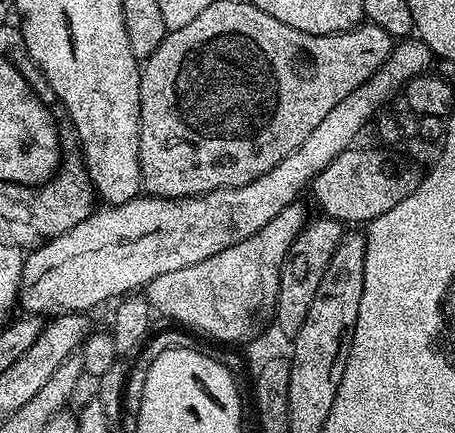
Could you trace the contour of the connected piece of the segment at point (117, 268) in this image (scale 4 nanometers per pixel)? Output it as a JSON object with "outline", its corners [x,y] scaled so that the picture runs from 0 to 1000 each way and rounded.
{"outline":[[[921,90],[873,92],[862,106],[862,125],[853,129],[848,145],[840,145],[835,162],[831,162],[811,187],[796,192],[796,201],[769,210],[769,219],[760,219],[760,229],[752,229],[752,238],[743,238],[743,247],[734,247],[734,256],[725,256],[725,266],[716,266],[716,275],[708,275],[708,284],[699,284],[699,293],[690,293],[690,303],[681,303],[679,316],[664,330],[664,339],[655,339],[655,349],[637,349],[637,358],[629,358],[629,367],[620,367],[620,376],[607,379],[604,386],[593,386],[593,395],[585,395],[585,404],[567,404],[567,413],[558,413],[532,432],[481,436],[479,441],[446,446],[433,455],[336,455],[332,450],[310,450],[292,460],[292,464],[279,464],[266,473],[220,478],[229,483],[213,480],[209,487],[196,492],[189,506],[180,506],[180,515],[154,524],[154,533],[145,533],[136,543],[127,543],[119,552],[97,559],[95,566],[77,568],[77,573],[55,591],[53,614],[48,617],[48,644],[44,647],[44,681],[40,688],[42,711],[53,711],[46,716],[51,716],[55,725],[84,723],[90,727],[114,727],[125,718],[132,723],[191,725],[196,721],[193,714],[207,711],[209,704],[224,702],[226,695],[242,693],[244,686],[264,691],[275,681],[288,679],[292,672],[314,670],[338,644],[347,644],[347,635],[365,635],[365,626],[393,626],[400,617],[418,617],[426,607],[444,607],[444,598],[462,598],[462,589],[479,589],[479,580],[497,580],[497,570],[514,570],[514,561],[532,561],[532,552],[549,552],[549,543],[558,543],[558,533],[576,533],[576,524],[585,524],[585,515],[593,515],[593,506],[602,506],[602,497],[611,497],[611,487],[620,487],[620,478],[653,471],[657,455],[651,453],[655,453],[666,436],[670,443],[670,439],[684,430],[686,416],[692,413],[734,365],[743,358],[752,358],[752,349],[776,342],[780,326],[774,323],[798,303],[800,286],[804,286],[809,277],[815,282],[820,273],[837,259],[833,252],[842,233],[857,231],[862,215],[877,217],[901,182],[910,182],[919,173],[943,166],[943,162],[952,157],[952,150],[954,125],[938,113],[930,95]]]}

